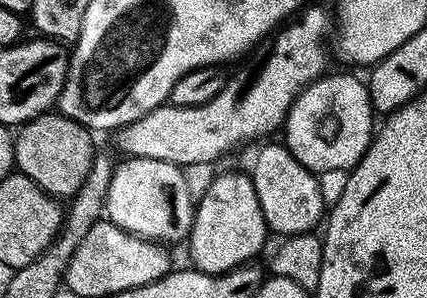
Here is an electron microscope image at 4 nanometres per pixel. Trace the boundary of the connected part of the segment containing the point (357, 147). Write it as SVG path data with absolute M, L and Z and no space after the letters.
M324 74L305 87L300 95L293 101L285 120L285 146L291 150L293 157L305 165L305 169L316 173L322 171L350 172L351 168L363 158L367 147L373 138L373 126L371 127L371 93L366 82L363 83L355 75L331 75Z

